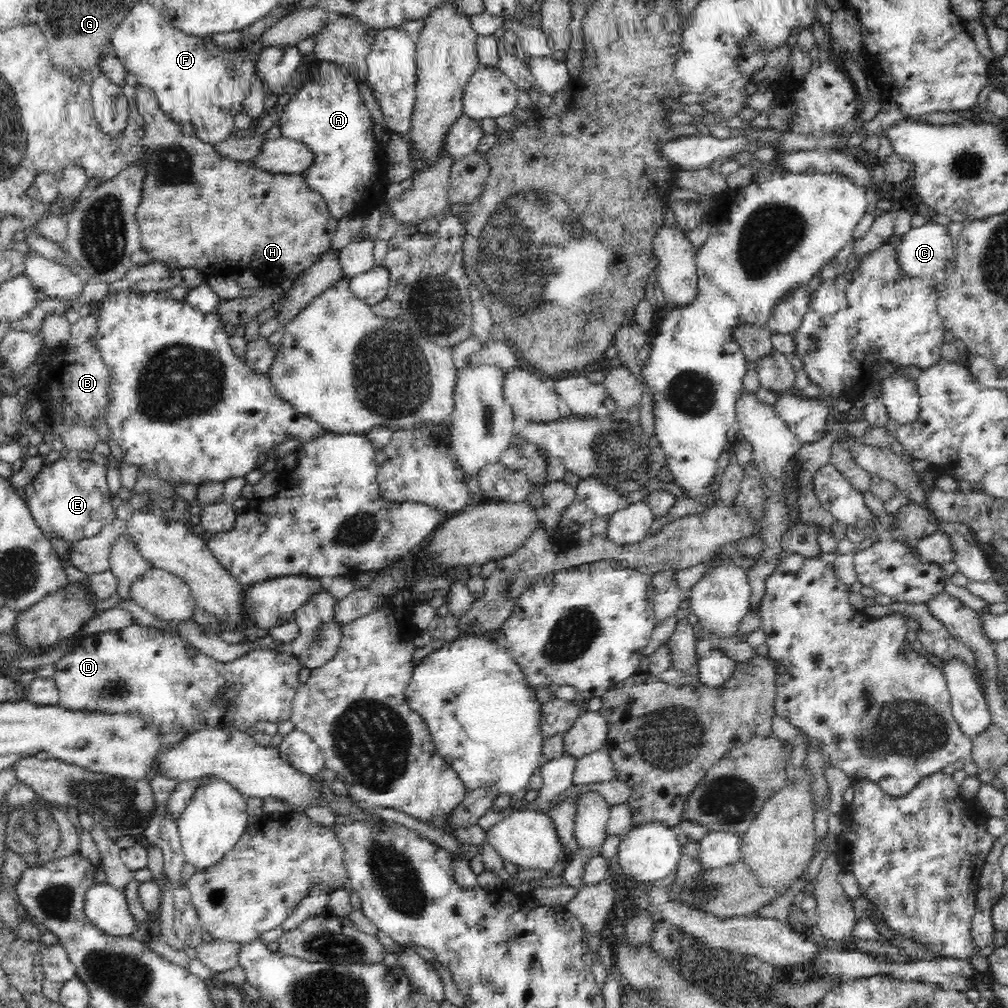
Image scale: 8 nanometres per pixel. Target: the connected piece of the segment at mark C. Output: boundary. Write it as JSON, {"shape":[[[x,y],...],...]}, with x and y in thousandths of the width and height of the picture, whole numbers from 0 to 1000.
{"shape":[[[925,216],[916,224],[905,225],[889,245],[895,274],[926,275],[938,268],[940,258],[948,256],[948,242],[948,237],[940,231],[940,223],[929,221]]]}

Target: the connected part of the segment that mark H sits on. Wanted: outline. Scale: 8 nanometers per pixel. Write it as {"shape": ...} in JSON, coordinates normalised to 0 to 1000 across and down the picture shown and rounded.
{"shape":[[[137,84],[134,87],[134,101],[138,112],[142,115],[144,123],[144,131],[141,136],[141,151],[143,153],[143,183],[140,186],[140,198],[139,204],[135,206],[135,218],[139,225],[139,244],[143,250],[147,251],[149,258],[162,260],[165,264],[171,267],[184,267],[184,266],[212,266],[218,268],[219,271],[222,266],[246,266],[258,281],[264,285],[284,284],[307,264],[310,264],[313,259],[319,256],[319,252],[323,251],[329,244],[329,236],[333,232],[335,226],[335,217],[331,216],[326,208],[325,201],[317,191],[306,188],[306,184],[302,181],[302,176],[299,174],[291,173],[270,173],[260,168],[254,167],[246,161],[236,161],[224,157],[218,152],[214,151],[212,144],[200,141],[197,137],[191,134],[182,134],[180,131],[181,124],[173,121],[163,110],[158,106],[157,98],[151,88],[143,84]]]}

